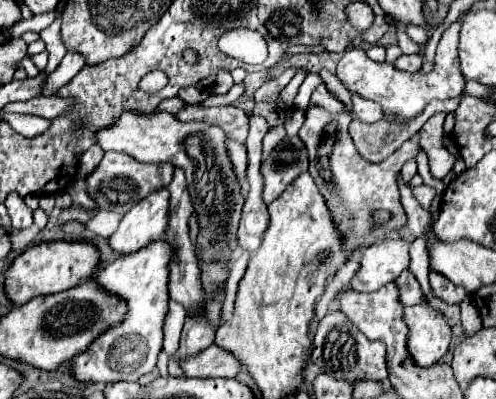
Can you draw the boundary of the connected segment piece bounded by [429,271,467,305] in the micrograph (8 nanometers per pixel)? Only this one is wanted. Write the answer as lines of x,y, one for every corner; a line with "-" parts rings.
435,271
429,273
429,279
431,279
431,287
433,287
435,297
443,299
447,305
457,305
467,297
467,291
463,287
453,285
449,279
445,279
443,275
439,275

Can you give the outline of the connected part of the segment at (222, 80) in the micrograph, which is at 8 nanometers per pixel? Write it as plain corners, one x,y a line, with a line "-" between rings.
219,71
217,81
215,81
215,85
213,85
213,93
225,95
231,87
233,87
233,79
231,79
231,75
229,75
227,71

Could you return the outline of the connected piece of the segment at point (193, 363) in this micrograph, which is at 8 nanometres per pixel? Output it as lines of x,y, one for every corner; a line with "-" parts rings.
217,345
203,349
199,355
183,357
179,361
179,367
183,369
183,375
203,377
203,379
215,379
215,377
231,379
241,371
239,361

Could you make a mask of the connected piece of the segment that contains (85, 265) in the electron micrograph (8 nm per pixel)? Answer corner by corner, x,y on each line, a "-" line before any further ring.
49,241
39,243
25,253
17,255
9,269
5,271
5,295
13,305
23,305
37,295
51,295
67,291
89,279
99,265
99,251
85,241

